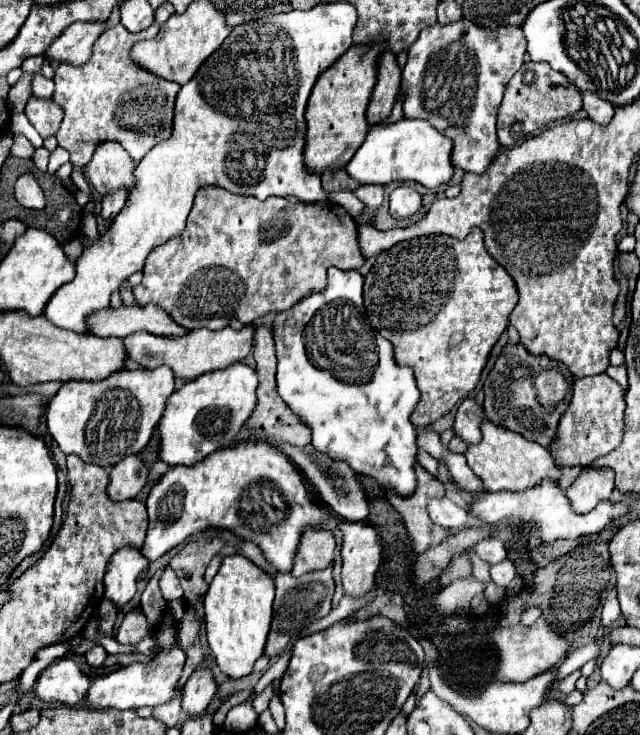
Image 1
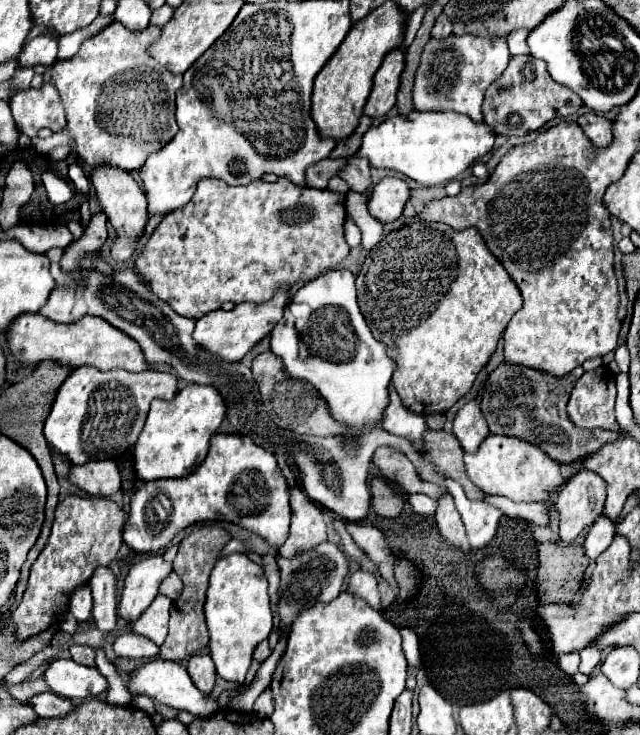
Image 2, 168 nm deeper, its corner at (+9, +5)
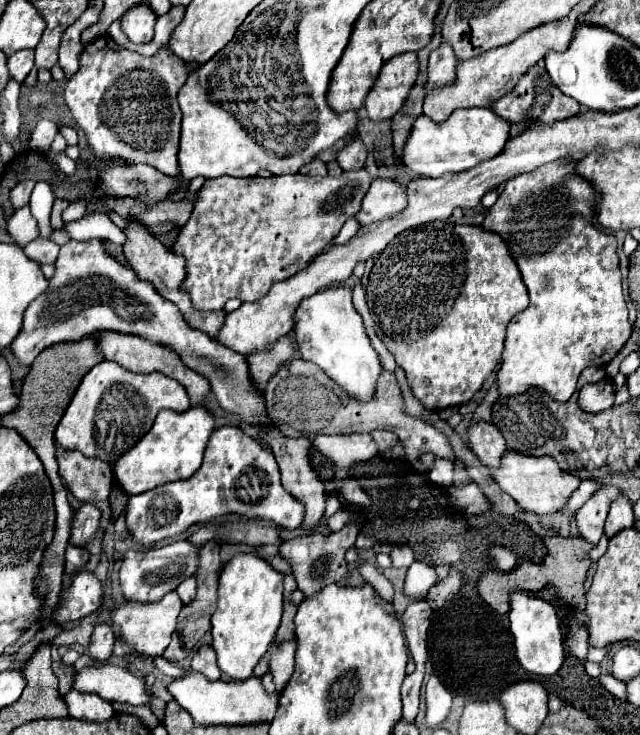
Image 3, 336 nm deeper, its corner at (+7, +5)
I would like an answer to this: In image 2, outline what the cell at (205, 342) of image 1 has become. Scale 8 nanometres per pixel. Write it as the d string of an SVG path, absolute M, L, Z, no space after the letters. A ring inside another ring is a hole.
M291 287L289 289L277 289L277 293L261 305L239 303L231 311L217 309L217 311L197 319L193 339L201 347L205 347L209 353L219 355L223 361L229 361L229 363L241 361L257 343L261 343L273 331L273 325L277 325L277 321L281 321L283 309L289 303L289 297L291 297Z

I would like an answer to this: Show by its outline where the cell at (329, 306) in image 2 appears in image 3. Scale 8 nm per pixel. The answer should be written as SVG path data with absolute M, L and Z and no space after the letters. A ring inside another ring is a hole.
M347 285L327 287L311 297L305 297L295 309L293 335L299 357L315 363L345 393L355 397L359 403L369 403L375 397L375 387L383 365L365 331L363 317L357 313L351 301L351 289Z

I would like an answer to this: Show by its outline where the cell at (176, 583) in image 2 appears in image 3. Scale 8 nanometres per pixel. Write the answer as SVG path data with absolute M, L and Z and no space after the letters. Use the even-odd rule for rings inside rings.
M187 577L175 591L177 591L177 595L179 595L179 599L181 599L183 603L191 603L193 597L195 597L195 589L197 589L195 577Z

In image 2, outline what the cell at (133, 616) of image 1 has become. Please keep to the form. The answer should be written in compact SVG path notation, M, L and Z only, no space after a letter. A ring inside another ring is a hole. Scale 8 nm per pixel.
M153 555L139 563L133 563L125 577L119 615L129 623L137 619L159 595L161 581L171 571L173 571L173 563L165 561L163 555Z

